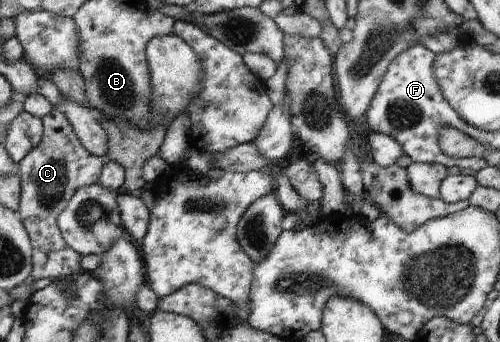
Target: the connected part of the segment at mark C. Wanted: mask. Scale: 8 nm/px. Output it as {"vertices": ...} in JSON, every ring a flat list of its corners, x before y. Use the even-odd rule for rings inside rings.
{"vertices":[[53,108,41,118,41,121,42,140,17,164,21,193,16,213,34,251,34,267,30,281,36,279,54,281,82,271,81,256,63,241,57,219,78,189,98,183,106,160,84,149,64,113,60,113,58,109]]}

